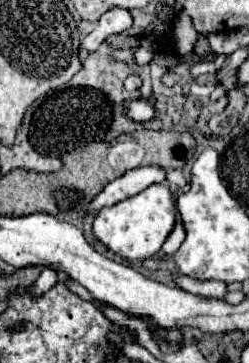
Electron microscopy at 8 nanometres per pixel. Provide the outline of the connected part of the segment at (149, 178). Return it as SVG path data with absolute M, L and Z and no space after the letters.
M144 166L144 168L134 168L130 172L126 172L124 176L112 180L92 202L90 208L86 210L86 216L96 216L96 212L100 212L100 208L104 206L112 206L118 204L120 200L126 200L130 196L136 196L138 192L142 192L144 188L156 184L156 182L164 182L166 172L162 168L156 166Z

